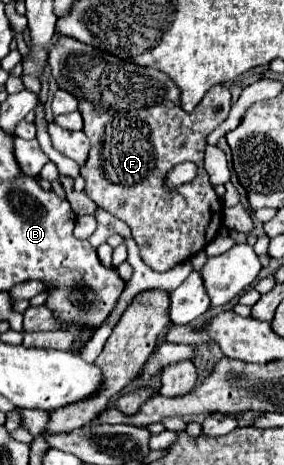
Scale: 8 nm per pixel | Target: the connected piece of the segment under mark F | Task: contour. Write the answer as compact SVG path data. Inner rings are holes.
M61 35L51 47L51 75L57 85L79 101L79 111L85 119L85 135L91 141L89 157L81 167L81 175L87 181L85 193L105 211L125 221L131 229L133 239L141 249L141 259L153 271L169 271L181 261L203 251L209 241L215 239L223 221L223 205L213 191L207 171L203 169L203 151L207 145L207 135L217 129L231 111L231 95L223 85L215 85L207 91L207 101L201 101L193 113L185 113L179 105L179 95L175 97L175 83L161 71L139 67L129 61L121 61L105 51L99 51L87 43ZM183 161L193 161L197 165L197 177L179 187L167 189L163 185L163 175L167 175L175 165Z

